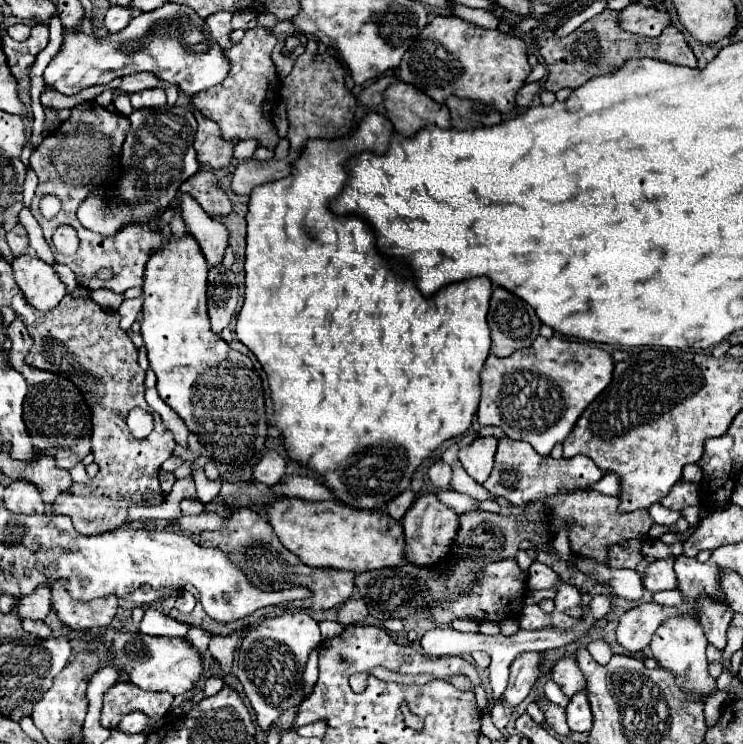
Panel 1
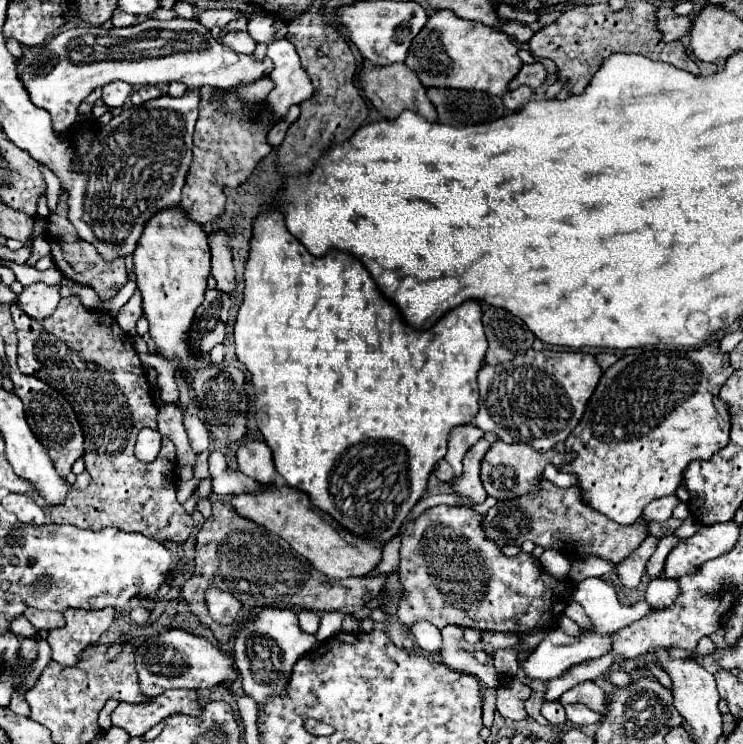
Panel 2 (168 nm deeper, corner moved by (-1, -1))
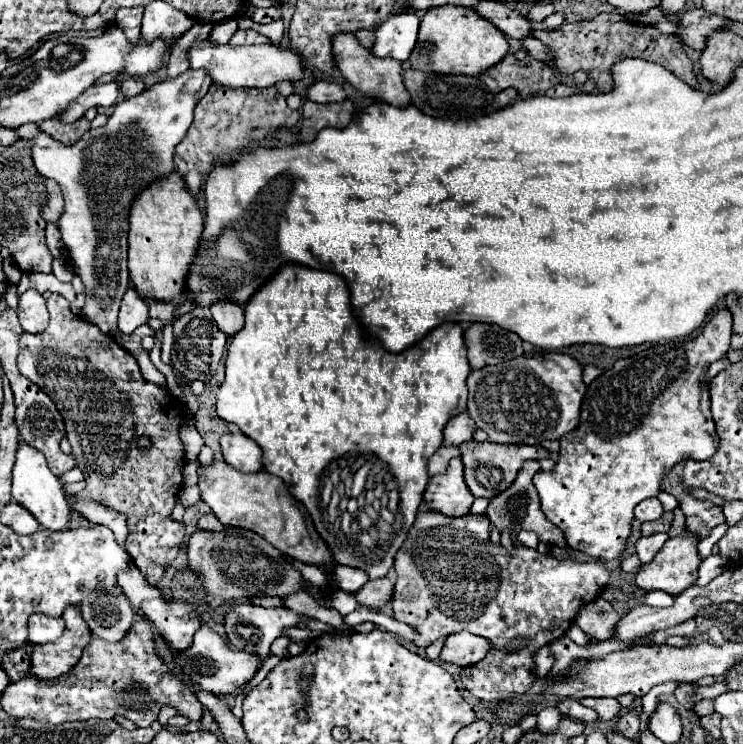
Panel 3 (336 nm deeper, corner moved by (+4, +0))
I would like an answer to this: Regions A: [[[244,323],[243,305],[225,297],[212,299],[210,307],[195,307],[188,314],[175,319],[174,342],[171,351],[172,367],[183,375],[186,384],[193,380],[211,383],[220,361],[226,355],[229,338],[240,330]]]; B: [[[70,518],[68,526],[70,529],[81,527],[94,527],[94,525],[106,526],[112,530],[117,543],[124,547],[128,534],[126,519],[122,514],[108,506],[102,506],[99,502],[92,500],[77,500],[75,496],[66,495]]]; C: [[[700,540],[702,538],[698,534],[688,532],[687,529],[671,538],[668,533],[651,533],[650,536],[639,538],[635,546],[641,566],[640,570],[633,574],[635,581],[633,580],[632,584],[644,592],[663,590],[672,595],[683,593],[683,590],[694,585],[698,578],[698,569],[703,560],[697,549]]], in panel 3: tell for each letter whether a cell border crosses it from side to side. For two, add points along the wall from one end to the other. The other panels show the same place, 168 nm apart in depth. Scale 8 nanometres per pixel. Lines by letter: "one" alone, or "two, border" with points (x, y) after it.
A: two, border (210, 307), (209, 311), (212, 319), (229, 337)
B: two, border (69, 504), (82, 515), (94, 524)
C: two, border (669, 538), (650, 561), (641, 565)

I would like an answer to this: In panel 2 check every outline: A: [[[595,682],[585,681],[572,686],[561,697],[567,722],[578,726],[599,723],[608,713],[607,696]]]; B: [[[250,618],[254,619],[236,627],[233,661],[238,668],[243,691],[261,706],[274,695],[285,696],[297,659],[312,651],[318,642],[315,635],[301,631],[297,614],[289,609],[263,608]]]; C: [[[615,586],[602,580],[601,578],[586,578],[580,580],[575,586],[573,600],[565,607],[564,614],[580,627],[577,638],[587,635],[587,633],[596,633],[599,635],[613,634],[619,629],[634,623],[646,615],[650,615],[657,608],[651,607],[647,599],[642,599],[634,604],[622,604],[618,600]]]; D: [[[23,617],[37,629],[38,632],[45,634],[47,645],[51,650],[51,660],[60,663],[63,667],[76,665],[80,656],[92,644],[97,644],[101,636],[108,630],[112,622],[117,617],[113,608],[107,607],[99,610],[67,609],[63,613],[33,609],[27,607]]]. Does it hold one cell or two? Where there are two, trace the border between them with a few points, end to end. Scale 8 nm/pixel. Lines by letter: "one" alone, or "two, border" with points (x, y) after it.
A: two, border (564, 706), (579, 702), (594, 710), (602, 718)
B: one
C: two, border (573, 600), (582, 607), (592, 623), (590, 627), (580, 628)
D: two, border (63, 613), (63, 625), (49, 630), (45, 634)

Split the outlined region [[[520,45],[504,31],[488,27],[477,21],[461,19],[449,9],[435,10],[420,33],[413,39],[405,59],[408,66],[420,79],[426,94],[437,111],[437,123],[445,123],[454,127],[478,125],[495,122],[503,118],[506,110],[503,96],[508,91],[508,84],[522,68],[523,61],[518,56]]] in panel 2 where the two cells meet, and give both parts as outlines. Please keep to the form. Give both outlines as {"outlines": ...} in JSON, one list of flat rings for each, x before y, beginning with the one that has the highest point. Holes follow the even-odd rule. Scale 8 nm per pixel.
{"outlines":[[[449,9,435,10,420,33,413,39,405,59,408,66,420,79,424,88,451,87,454,89,470,89,488,92,488,94,503,98,508,91,508,84,522,68,523,61,518,56,520,45,504,31,488,27,477,21,461,19]],[[428,87,426,94,437,111,437,123,464,127,495,122,506,114,503,98,488,92]]]}

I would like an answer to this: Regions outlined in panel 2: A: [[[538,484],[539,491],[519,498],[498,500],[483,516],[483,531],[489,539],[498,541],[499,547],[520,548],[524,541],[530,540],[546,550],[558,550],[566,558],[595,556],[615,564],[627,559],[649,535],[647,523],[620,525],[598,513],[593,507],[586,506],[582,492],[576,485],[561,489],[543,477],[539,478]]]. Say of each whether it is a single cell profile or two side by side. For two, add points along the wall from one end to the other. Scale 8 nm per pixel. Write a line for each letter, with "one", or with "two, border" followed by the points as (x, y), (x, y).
A: one

